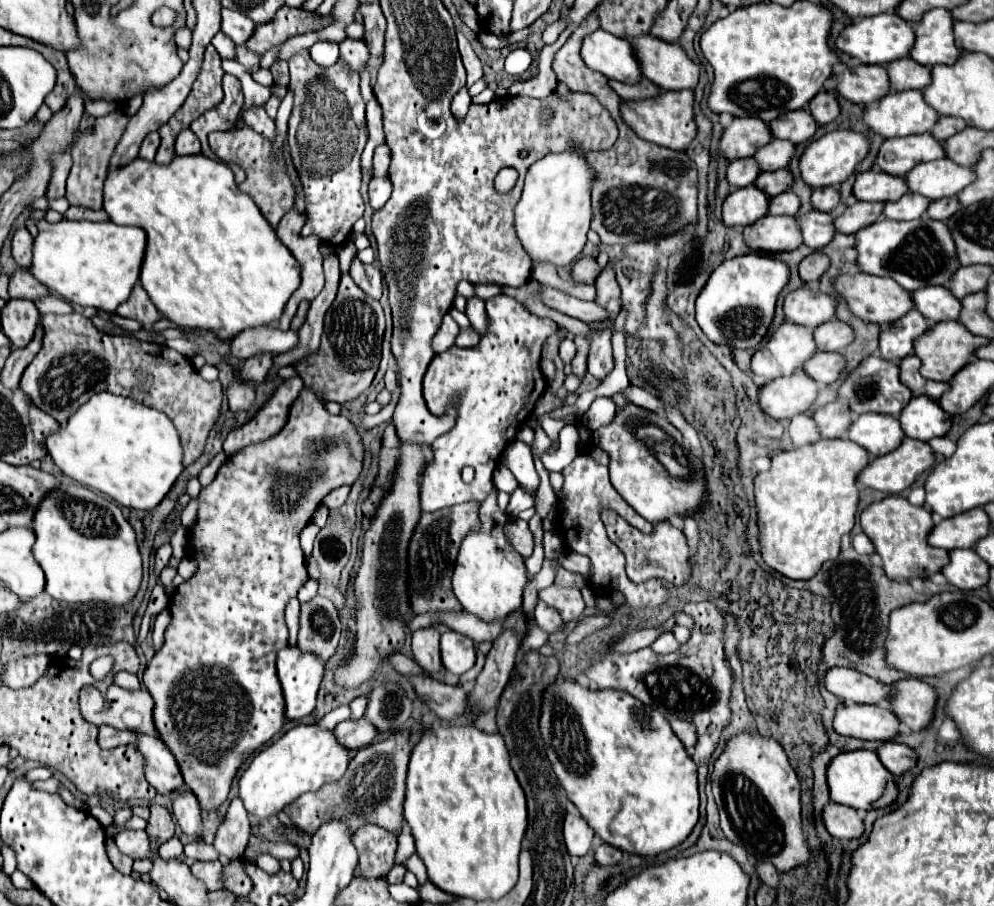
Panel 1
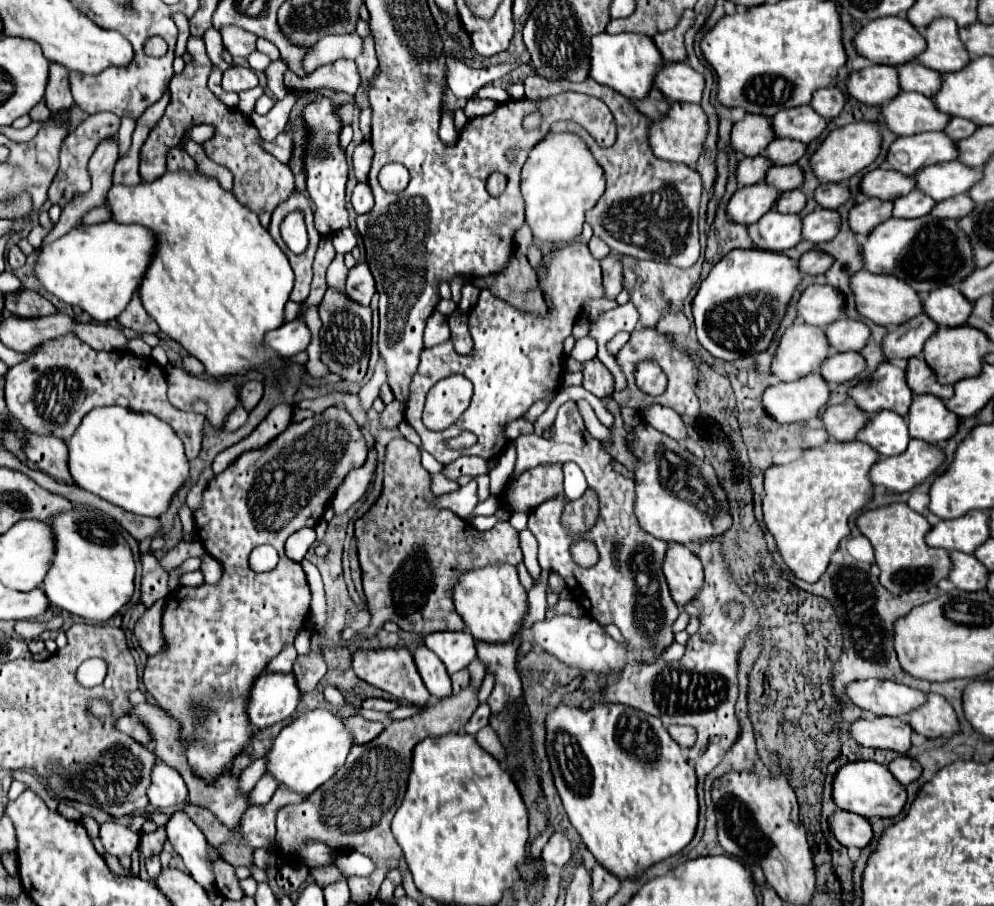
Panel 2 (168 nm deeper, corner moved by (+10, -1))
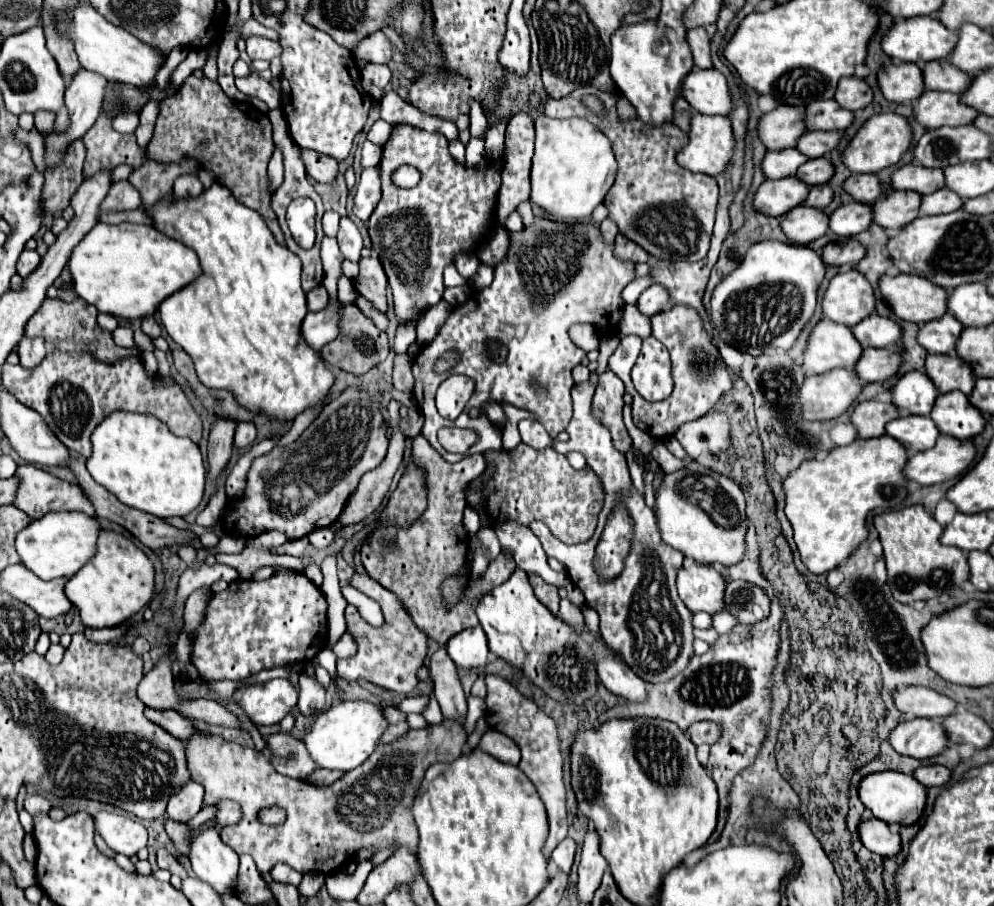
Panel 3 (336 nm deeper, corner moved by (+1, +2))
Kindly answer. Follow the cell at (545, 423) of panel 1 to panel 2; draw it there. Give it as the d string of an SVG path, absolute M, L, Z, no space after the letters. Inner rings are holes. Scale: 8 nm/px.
M573 401L559 407L559 415L553 425L553 437L541 443L537 455L529 449L529 443L517 445L517 469L519 475L523 469L535 467L533 463L557 463L557 461L575 461L587 477L587 483L599 495L599 519L595 527L583 535L571 535L559 521L563 501L551 499L539 505L533 513L529 513L527 529L535 535L539 543L539 565L551 571L557 571L569 591L575 595L575 601L593 617L599 625L617 625L627 647L633 651L637 663L653 663L671 643L673 643L673 623L679 615L675 601L663 581L661 563L665 559L667 543L651 537L641 529L635 517L635 483L633 479L623 477L613 469L613 457L603 449L603 443L595 439ZM579 539L595 543L599 551L599 561L585 569L577 565L571 557L571 545Z

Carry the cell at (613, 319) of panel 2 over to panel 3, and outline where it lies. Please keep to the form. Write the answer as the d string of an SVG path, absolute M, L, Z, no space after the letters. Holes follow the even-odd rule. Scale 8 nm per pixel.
M654 284L654 286L646 288L646 290L640 294L638 302L636 302L638 310L640 310L644 316L654 316L654 314L662 312L668 304L670 304L668 292L666 292L664 286L660 286L660 284Z

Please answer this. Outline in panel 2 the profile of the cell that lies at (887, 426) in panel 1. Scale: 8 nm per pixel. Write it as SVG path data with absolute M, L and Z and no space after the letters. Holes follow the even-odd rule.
M889 411L873 415L865 429L857 435L857 439L869 443L883 457L901 455L911 441L907 431L907 419Z

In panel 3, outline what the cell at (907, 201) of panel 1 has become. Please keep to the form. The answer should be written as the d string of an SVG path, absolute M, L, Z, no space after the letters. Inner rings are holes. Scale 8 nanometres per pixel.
M940 188L932 194L922 196L922 204L920 204L920 216L930 216L930 214L948 214L954 212L958 208L962 208L964 200L954 194L948 188Z

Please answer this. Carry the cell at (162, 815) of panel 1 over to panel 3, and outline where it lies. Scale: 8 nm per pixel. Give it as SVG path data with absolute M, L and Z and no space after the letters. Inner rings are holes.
M160 848L160 850L156 852L156 860L158 860L158 866L160 866L160 868L166 868L166 870L170 870L172 874L180 874L180 878L186 878L186 870L182 868L182 864L180 864L166 848Z

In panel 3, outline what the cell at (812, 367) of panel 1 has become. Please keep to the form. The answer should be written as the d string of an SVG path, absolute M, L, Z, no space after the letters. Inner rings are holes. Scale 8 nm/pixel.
M864 348L854 372L862 382L884 382L888 380L900 366L900 356L892 350L878 350L878 348Z

